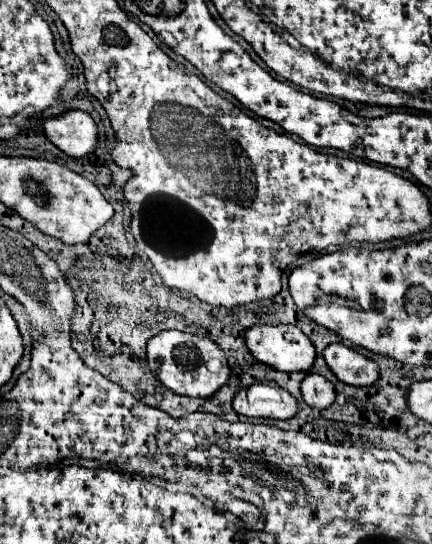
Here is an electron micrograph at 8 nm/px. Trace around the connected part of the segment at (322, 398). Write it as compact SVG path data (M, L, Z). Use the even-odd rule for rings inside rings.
M308 374L300 386L302 390L302 398L308 406L312 408L328 408L334 398L336 398L336 392L334 392L334 386L332 382L328 382L324 376L320 374Z

